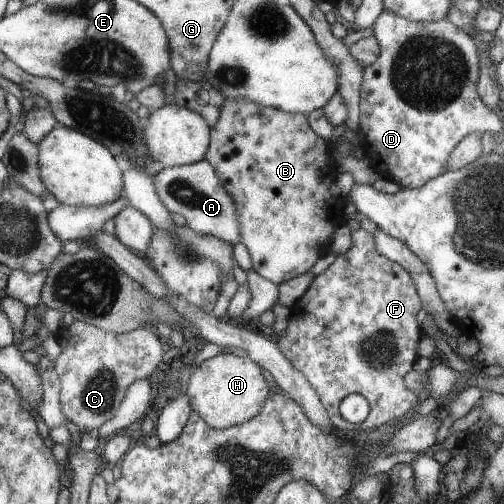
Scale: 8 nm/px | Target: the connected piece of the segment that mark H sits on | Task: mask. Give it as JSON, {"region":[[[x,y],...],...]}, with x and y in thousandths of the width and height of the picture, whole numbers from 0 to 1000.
{"region":[[[437,700],[417,714],[401,718],[383,742],[371,744],[369,786],[379,817],[389,817],[411,845],[429,853],[482,841],[514,823],[520,802],[532,788],[532,762],[520,730],[500,718],[498,704],[476,710],[468,702]]]}

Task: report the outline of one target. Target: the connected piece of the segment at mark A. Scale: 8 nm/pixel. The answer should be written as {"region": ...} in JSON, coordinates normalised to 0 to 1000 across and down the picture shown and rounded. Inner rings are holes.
{"region":[[[409,313],[377,327],[329,331],[304,353],[304,369],[325,411],[363,429],[369,448],[385,460],[425,468],[462,488],[478,480],[466,397]]]}

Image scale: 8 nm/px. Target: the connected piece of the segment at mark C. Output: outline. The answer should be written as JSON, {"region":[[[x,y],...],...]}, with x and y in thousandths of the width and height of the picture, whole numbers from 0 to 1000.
{"region":[[[149,635],[139,647],[127,643],[111,667],[123,687],[107,726],[119,754],[119,810],[131,837],[173,855],[198,851],[218,833],[250,786],[254,766],[282,750],[298,752],[325,706],[313,667],[282,649],[254,661],[218,661]]]}

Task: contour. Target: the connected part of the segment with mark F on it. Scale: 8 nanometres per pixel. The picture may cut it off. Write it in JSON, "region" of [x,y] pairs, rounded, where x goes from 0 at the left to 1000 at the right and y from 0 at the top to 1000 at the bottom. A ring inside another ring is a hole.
{"region":[[[698,456],[698,490],[669,508],[659,526],[625,548],[619,563],[579,609],[577,629],[567,655],[554,669],[550,687],[575,714],[587,734],[607,746],[615,766],[627,774],[639,806],[647,813],[657,841],[683,853],[744,853],[770,833],[798,831],[798,821],[821,813],[829,786],[802,766],[802,742],[819,734],[829,714],[825,690],[833,679],[833,647],[825,623],[837,611],[837,589],[829,591],[831,567],[794,524],[770,516],[744,488],[744,470],[726,456]],[[790,710],[806,714],[806,726],[786,722]],[[710,780],[734,800],[734,819],[718,841],[696,841],[679,829],[675,800],[694,782]]]}

